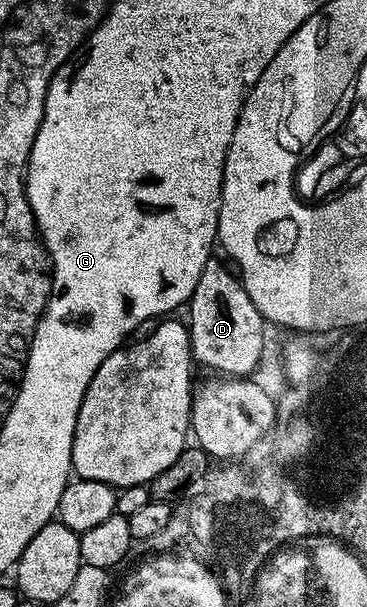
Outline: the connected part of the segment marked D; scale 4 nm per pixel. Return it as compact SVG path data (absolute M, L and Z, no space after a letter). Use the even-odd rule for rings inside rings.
M210 258L207 266L201 268L199 282L195 282L187 308L187 327L194 361L200 367L202 364L210 368L213 374L252 377L265 352L267 322L259 314L255 302L251 302L240 279L234 273L232 276L217 258Z

